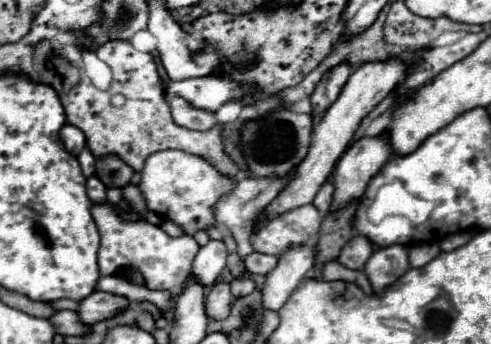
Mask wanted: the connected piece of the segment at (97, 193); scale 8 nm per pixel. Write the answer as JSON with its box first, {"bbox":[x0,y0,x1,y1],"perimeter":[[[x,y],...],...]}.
{"bbox":[87,175,107,203],"perimeter":[[[95,175],[87,179],[87,195],[89,195],[89,199],[91,199],[93,203],[103,203],[103,201],[107,199],[105,189],[107,189],[107,187],[105,187]]]}

